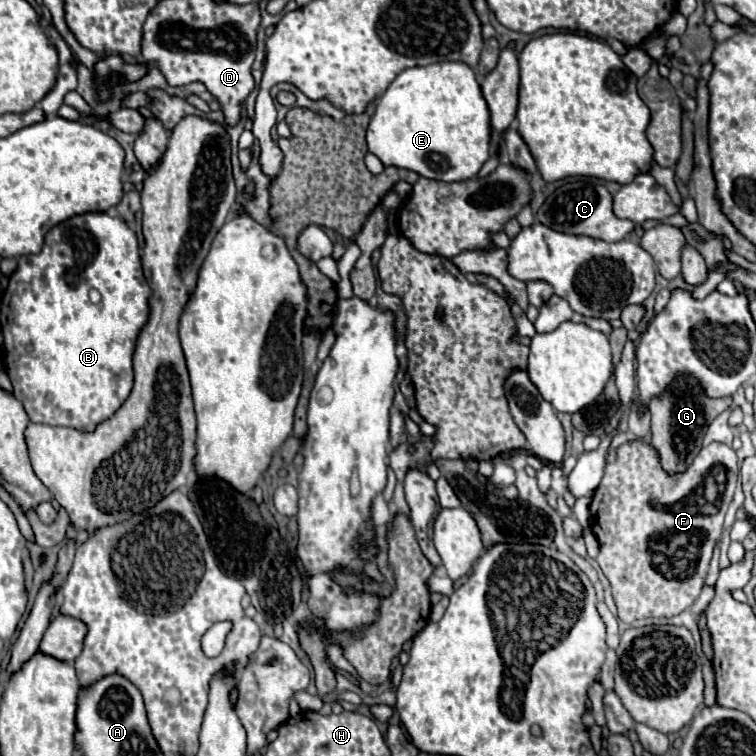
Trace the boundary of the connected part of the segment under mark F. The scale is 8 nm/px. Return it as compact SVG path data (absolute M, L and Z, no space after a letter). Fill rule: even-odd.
M630 441L618 449L616 461L606 465L606 473L592 497L590 527L600 541L596 561L612 585L618 617L624 623L646 617L668 619L694 603L702 591L714 543L720 539L724 515L736 491L738 473L736 451L722 443L702 447L694 463L674 477L662 471L658 455L648 441Z

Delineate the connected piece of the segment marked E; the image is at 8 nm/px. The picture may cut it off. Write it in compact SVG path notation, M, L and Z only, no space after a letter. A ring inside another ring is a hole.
M440 61L426 67L404 69L390 87L378 97L376 111L368 125L368 151L384 165L396 165L416 171L422 177L436 181L466 181L478 175L492 149L492 125L488 103L476 81L472 67L456 61Z

